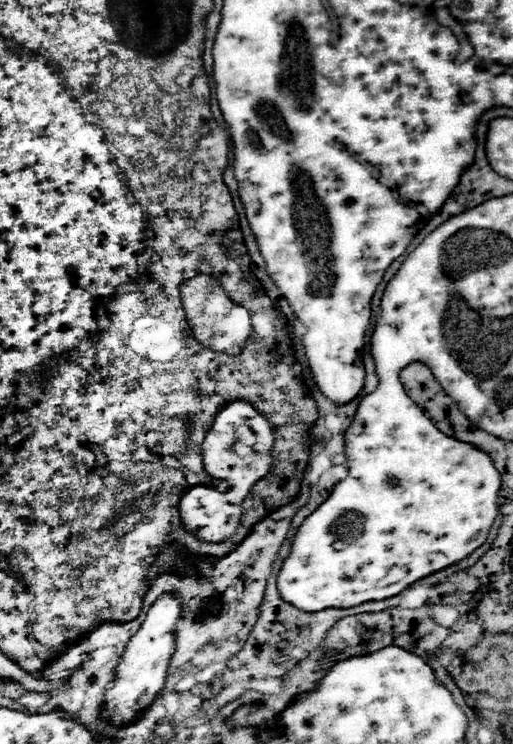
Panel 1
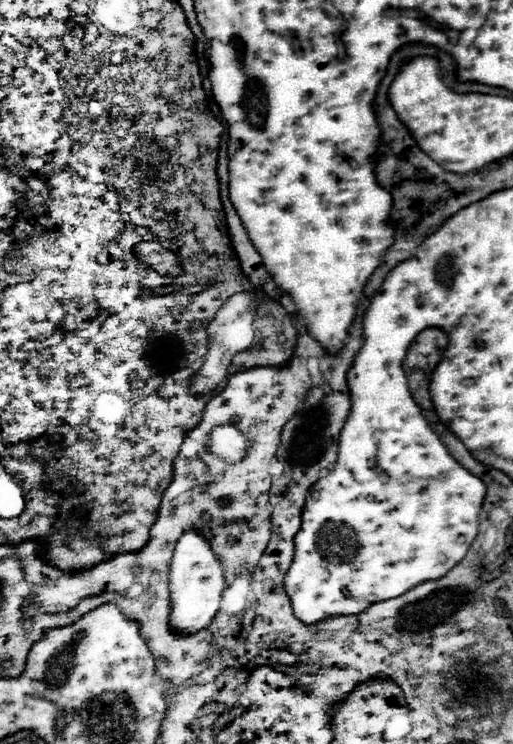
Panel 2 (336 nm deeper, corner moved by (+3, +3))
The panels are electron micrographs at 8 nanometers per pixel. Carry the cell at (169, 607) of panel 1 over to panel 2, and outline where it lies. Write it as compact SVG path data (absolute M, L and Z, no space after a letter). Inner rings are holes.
M197 528L183 532L177 540L175 554L171 560L169 572L169 586L171 586L171 628L177 632L193 634L201 628L207 628L213 616L219 612L219 602L225 592L225 578L223 578L223 562L215 556L209 538L203 536Z

